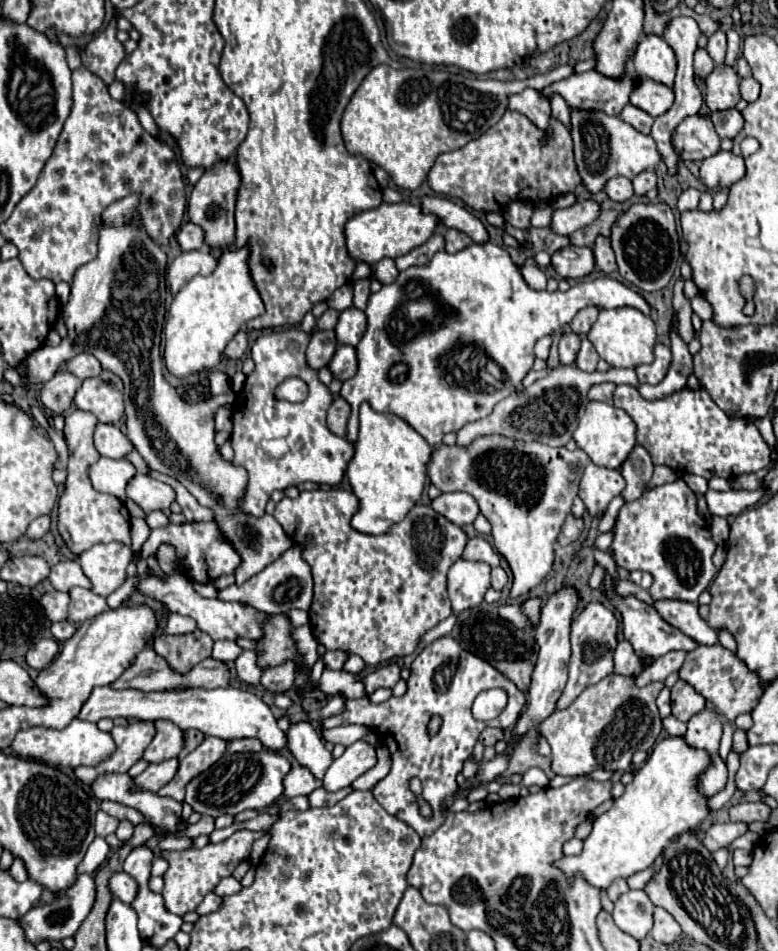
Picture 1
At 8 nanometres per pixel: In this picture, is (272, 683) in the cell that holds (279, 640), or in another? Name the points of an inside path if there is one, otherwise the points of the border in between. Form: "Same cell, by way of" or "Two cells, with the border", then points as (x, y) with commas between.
Two cells, with the border (269, 668), (280, 666), (281, 664), (287, 663), (287, 660), (292, 660), (297, 666)

